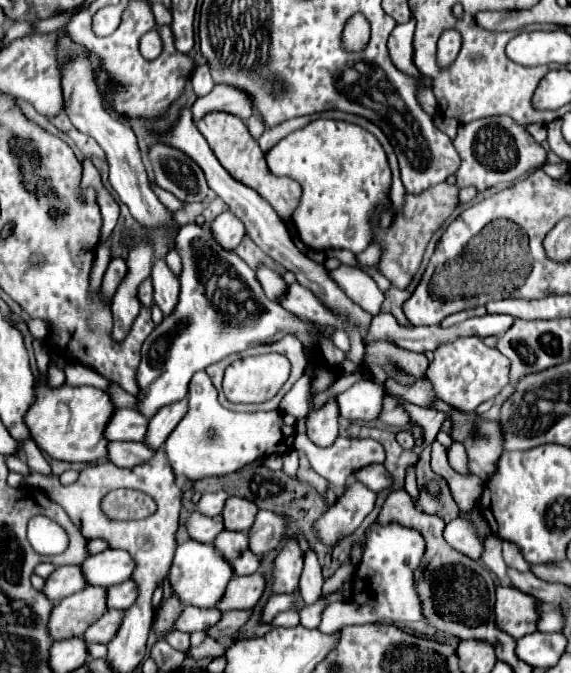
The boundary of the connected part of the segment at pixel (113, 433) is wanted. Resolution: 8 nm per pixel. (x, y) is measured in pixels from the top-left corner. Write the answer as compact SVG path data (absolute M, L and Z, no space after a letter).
M117 409L105 429L105 435L111 441L145 441L147 425L149 419L137 409Z

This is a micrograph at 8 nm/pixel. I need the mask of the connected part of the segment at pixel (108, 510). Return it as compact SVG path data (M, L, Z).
M115 489L103 497L101 509L109 519L131 521L131 519L145 519L153 515L157 511L157 505L143 491Z

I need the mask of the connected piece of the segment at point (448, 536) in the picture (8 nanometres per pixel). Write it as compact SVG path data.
M457 517L453 519L451 523L447 523L445 527L445 541L465 553L467 557L479 561L481 555L483 555L483 543L485 543L485 537L479 535L477 531L477 525L465 517Z

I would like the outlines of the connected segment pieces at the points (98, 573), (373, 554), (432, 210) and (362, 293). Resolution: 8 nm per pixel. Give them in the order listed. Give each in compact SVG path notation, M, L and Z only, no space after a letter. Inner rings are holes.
M105 549L97 555L91 555L81 565L81 569L83 569L89 585L111 587L111 585L131 579L131 575L135 571L135 561L123 549Z
M373 523L365 531L363 557L355 569L351 595L343 603L333 603L325 609L319 631L333 633L345 625L365 625L379 623L381 619L389 621L425 621L423 603L415 585L415 571L419 569L425 557L425 539L423 535L401 523ZM357 581L365 585L365 597L357 599Z
M439 183L437 187L431 187L425 191L425 195L407 195L405 209L401 213L395 213L393 223L389 229L379 229L375 221L375 239L383 245L383 257L377 265L377 269L399 289L407 289L413 281L413 275L417 273L421 259L425 255L427 243L431 235L445 223L445 219L457 209L459 205L459 187L449 183Z
M341 265L335 271L331 271L331 277L347 293L347 297L357 305L361 305L365 311L369 311L371 315L377 315L381 311L381 303L385 299L383 291L365 271Z

